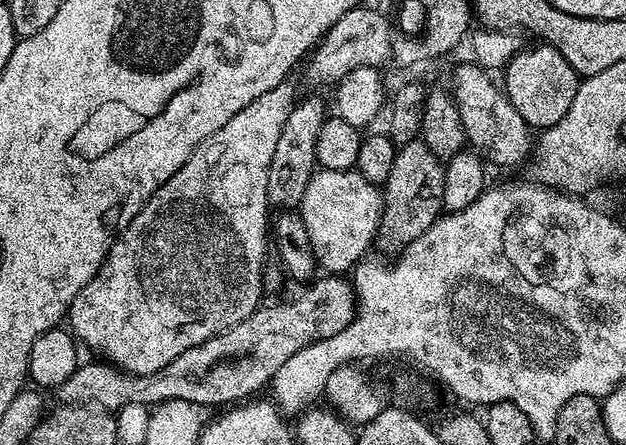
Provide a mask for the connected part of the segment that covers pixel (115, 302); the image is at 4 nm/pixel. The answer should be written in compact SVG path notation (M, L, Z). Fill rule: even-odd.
M287 82L276 86L268 94L260 94L260 98L256 98L256 102L248 102L248 106L240 110L240 114L228 118L228 123L220 126L216 134L208 134L208 138L204 138L204 142L200 142L200 146L192 150L192 158L188 158L188 162L184 162L184 166L180 166L180 170L176 170L176 174L172 174L172 178L168 178L168 182L164 182L164 186L160 186L156 194L148 198L148 202L136 214L136 218L132 218L130 225L118 233L118 239L110 247L105 262L92 278L92 282L88 282L88 286L84 286L80 294L76 294L68 313L69 331L73 332L85 347L87 344L88 347L103 352L111 365L130 372L133 376L152 374L168 366L172 358L180 358L184 350L192 350L192 346L200 346L208 342L208 338L218 336L232 326L244 322L244 318L251 316L260 307L263 303L262 292L264 293L264 265L267 263L265 260L266 240L268 244L268 216L266 220L268 170L272 166L272 154L276 154L276 142L280 142L280 132L284 130L284 124L288 122L288 116L296 103L292 84Z

